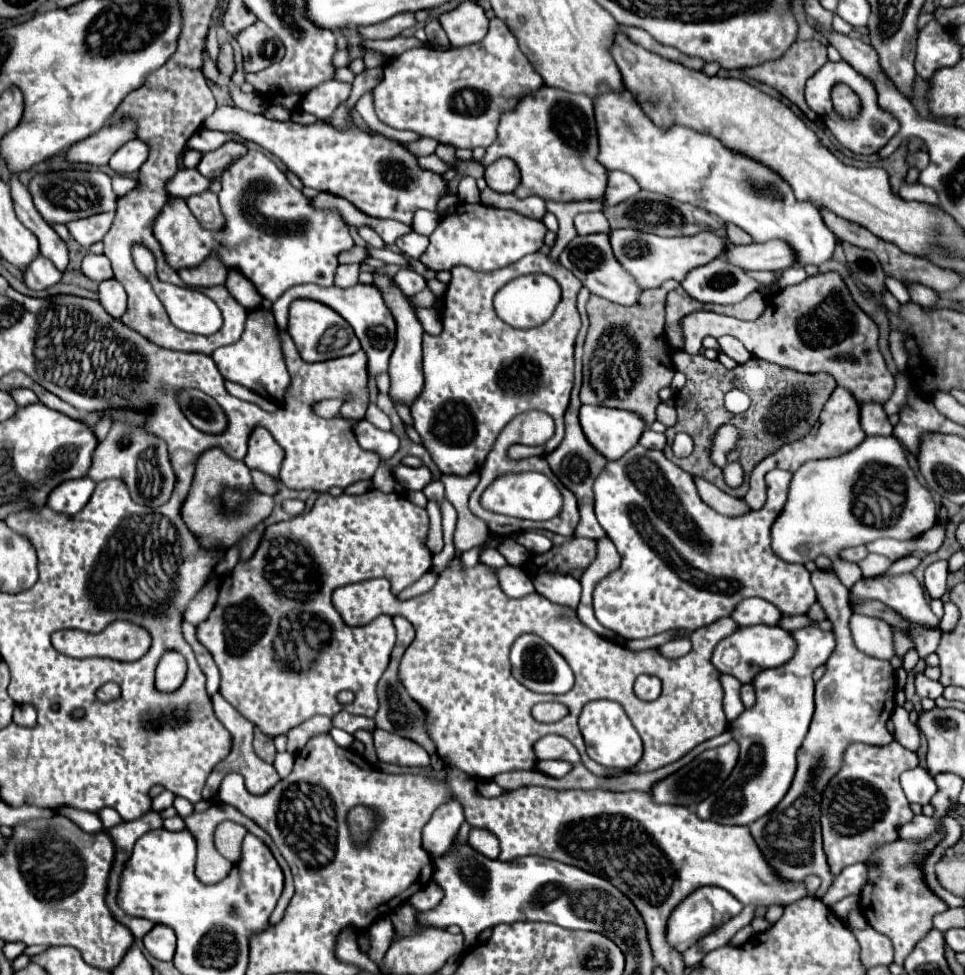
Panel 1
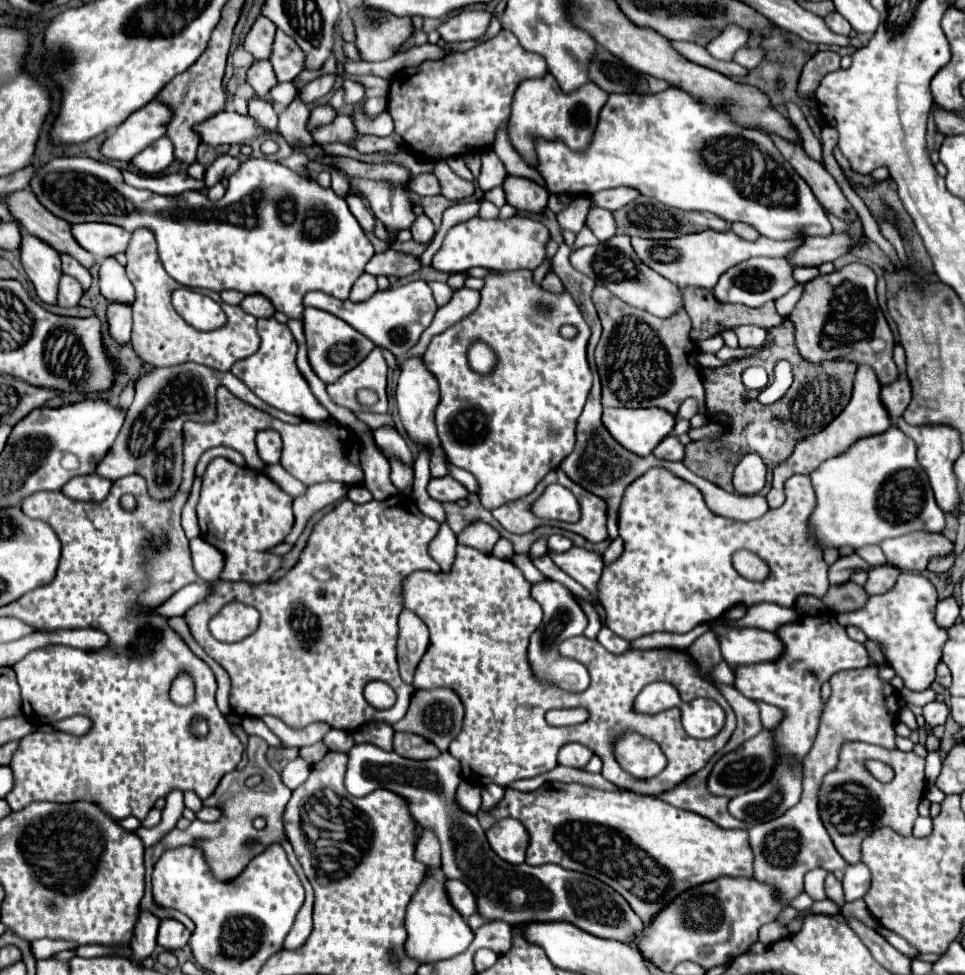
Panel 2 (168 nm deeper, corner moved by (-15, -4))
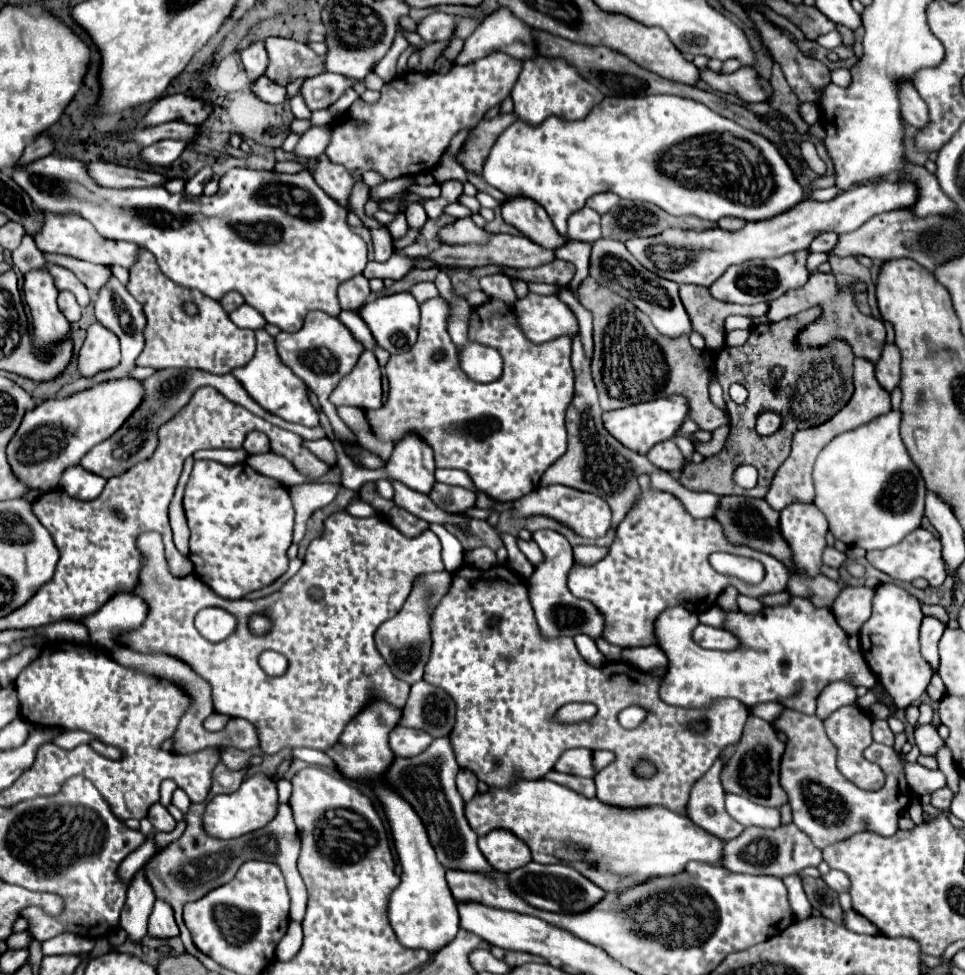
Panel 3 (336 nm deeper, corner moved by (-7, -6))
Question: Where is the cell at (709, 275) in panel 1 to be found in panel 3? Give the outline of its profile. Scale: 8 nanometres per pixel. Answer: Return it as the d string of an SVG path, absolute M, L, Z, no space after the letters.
M800 250L794 254L786 254L780 258L768 258L768 260L748 260L736 266L730 266L712 286L710 292L716 300L722 302L734 302L734 304L756 304L756 302L772 302L784 292L792 288L800 288L808 282L810 270L806 268L808 252Z

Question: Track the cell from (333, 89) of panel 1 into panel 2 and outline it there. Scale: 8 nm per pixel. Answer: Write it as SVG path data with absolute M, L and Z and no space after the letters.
M322 104L322 106L314 106L310 110L310 120L308 120L308 130L312 126L320 126L320 124L328 124L336 118L336 110L330 106L330 104Z

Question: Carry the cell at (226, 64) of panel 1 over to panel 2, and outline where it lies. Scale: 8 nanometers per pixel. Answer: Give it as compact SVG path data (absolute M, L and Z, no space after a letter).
M256 60L246 72L246 82L254 88L254 92L260 98L266 98L270 88L276 84L276 76L274 76L274 70L272 70L272 64L268 60Z

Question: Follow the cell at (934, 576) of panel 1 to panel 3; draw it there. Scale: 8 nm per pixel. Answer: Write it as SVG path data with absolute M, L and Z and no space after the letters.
M924 618L920 628L920 654L932 668L932 672L938 670L940 656L938 656L938 640L944 632L944 624L936 618Z

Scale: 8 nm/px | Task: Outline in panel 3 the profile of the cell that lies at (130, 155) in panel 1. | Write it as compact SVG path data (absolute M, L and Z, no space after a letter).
M160 140L160 142L144 148L142 158L148 164L166 166L166 164L172 164L184 152L186 146L188 146L188 142L184 142L184 140Z

